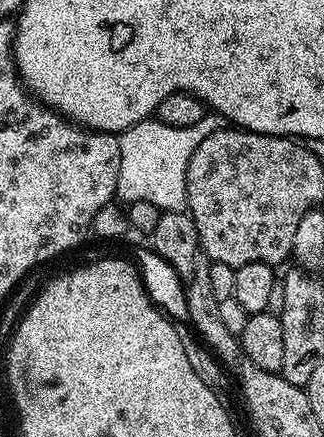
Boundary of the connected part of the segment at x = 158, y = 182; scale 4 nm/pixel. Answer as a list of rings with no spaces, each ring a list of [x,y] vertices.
[[[207,112],[200,124],[188,128],[176,128],[157,120],[147,120],[128,128],[118,135],[120,144],[120,176],[118,177],[117,197],[129,204],[148,200],[163,212],[187,209],[188,164],[192,152],[200,148],[200,140],[212,136],[212,132],[223,129],[224,122],[219,115]]]

